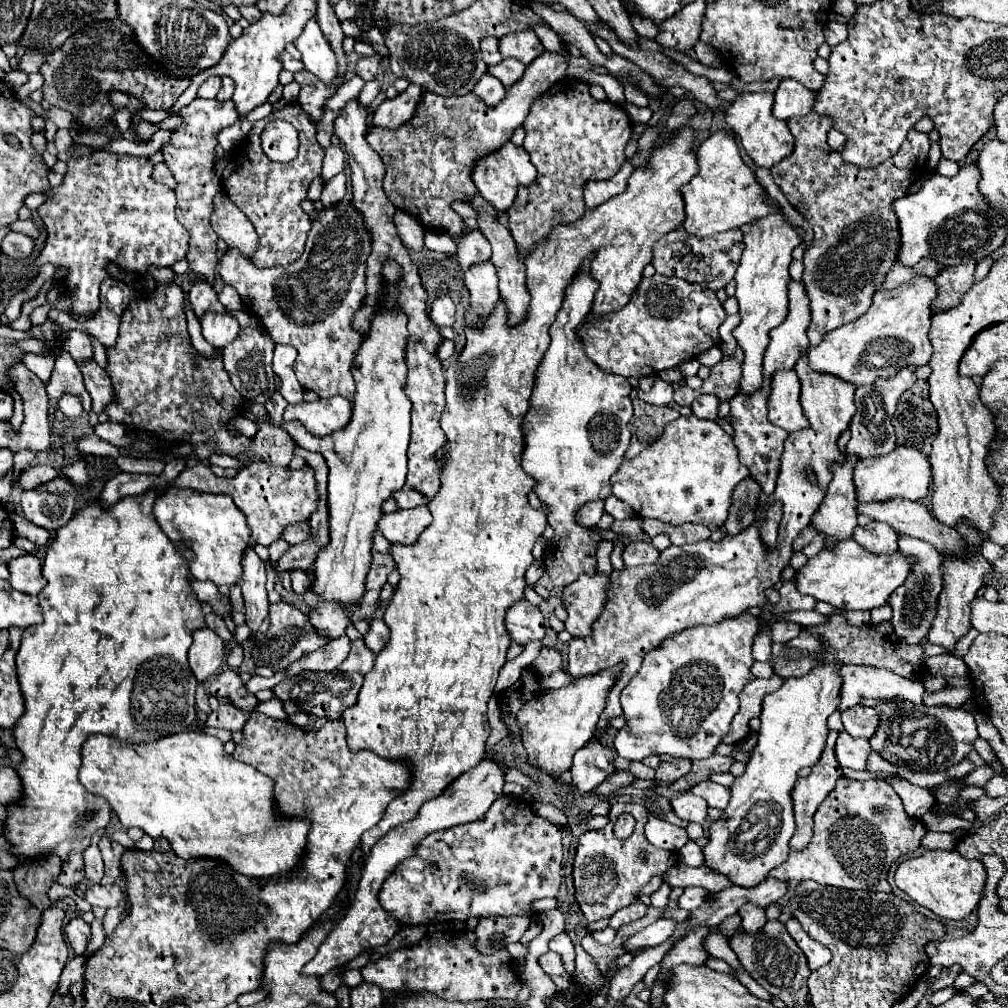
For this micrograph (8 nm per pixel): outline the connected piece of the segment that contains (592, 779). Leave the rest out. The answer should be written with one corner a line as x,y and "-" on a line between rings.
590,738
590,742
582,750
576,752
570,772
572,772
572,782
578,786
578,792
590,794
594,790
594,786
598,786
600,782
604,782
614,772
614,752
612,752
612,748
608,748
598,738

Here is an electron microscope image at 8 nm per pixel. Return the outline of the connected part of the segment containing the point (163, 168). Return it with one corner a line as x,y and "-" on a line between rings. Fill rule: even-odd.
162,162
162,164
156,164
156,170
154,170
154,176
158,182
168,182
168,186
174,190
176,188
176,178
172,176
170,168

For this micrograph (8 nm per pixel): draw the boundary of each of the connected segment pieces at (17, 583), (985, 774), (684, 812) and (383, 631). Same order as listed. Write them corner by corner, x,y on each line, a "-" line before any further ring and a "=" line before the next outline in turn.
26,554
10,560
10,584
14,590
36,596
44,586
46,578
42,576
42,564
36,554
=
986,764
986,766
976,768
976,770
972,770
970,774
966,774
962,784
964,784
964,786
984,786
990,778
992,778
992,768
=
684,792
676,798
672,798
670,804
672,804
676,816
682,820
704,824
704,820
708,818
708,804
702,798
694,796
692,792
=
370,620
370,630
364,636
364,642
374,654
377,655
386,646
388,638
390,638
388,624
384,620

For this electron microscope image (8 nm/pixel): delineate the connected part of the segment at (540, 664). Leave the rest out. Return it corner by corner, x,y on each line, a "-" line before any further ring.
542,648
536,660
532,662
532,668
538,676
548,676
552,672
558,672
562,666
562,656
554,648

